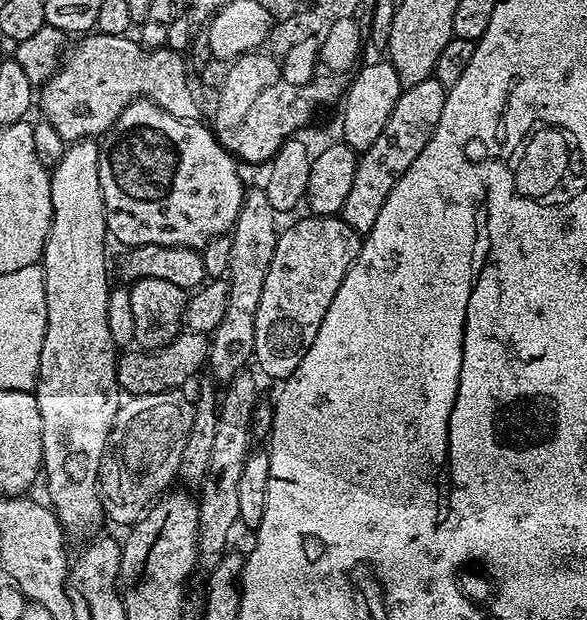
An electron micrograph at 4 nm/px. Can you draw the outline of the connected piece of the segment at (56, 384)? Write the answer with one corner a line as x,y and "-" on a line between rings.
95,140
71,142
65,148
62,159
51,170
50,199
52,200
52,222
50,223
50,235
46,239
46,247
42,258
44,270
44,282
46,283
46,339
42,339
42,359
40,360
40,374
36,380
35,394
38,399
38,407
42,411
42,479
48,483
48,497
50,508
60,520
65,534
88,533
96,529
100,521
105,520
104,509
100,506
100,464
104,448
108,442
110,431
114,427
114,419
118,415
122,404
122,390
116,381
116,362
118,349
112,344
112,339
107,322
107,297
110,290
108,283
108,257
104,254
104,241
108,237
108,224
104,218
104,200
102,199
102,187
98,179
98,163
100,162
100,145

